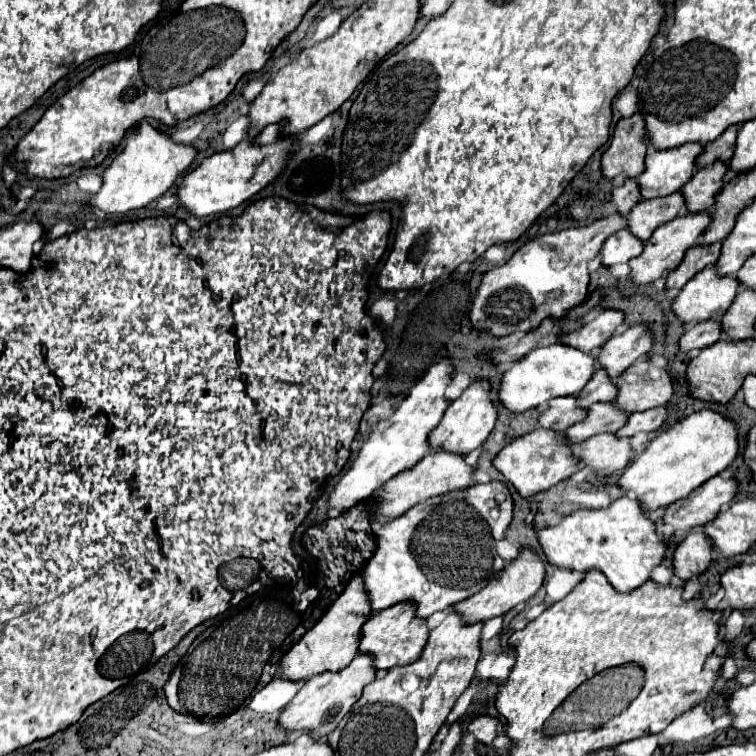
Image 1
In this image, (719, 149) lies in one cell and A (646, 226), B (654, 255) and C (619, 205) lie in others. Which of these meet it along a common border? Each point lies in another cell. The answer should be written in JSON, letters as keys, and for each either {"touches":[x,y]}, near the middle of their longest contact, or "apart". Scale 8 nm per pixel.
{"A":"apart","B":"apart","C":"apart"}

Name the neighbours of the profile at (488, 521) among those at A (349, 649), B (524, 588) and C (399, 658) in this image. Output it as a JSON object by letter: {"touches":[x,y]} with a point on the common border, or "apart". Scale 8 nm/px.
{"A":{"touches":[364,593]},"B":{"touches":[480,589]},"C":{"touches":[400,603]}}

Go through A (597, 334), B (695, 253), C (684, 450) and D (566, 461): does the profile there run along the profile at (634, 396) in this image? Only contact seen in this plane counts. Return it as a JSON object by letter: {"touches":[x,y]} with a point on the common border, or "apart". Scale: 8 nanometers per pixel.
{"A":"apart","B":"apart","C":"apart","D":"apart"}

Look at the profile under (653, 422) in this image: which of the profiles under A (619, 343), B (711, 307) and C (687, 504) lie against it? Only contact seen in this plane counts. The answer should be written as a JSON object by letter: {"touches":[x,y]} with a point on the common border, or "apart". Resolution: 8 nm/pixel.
{"A":"apart","B":"apart","C":"apart"}

